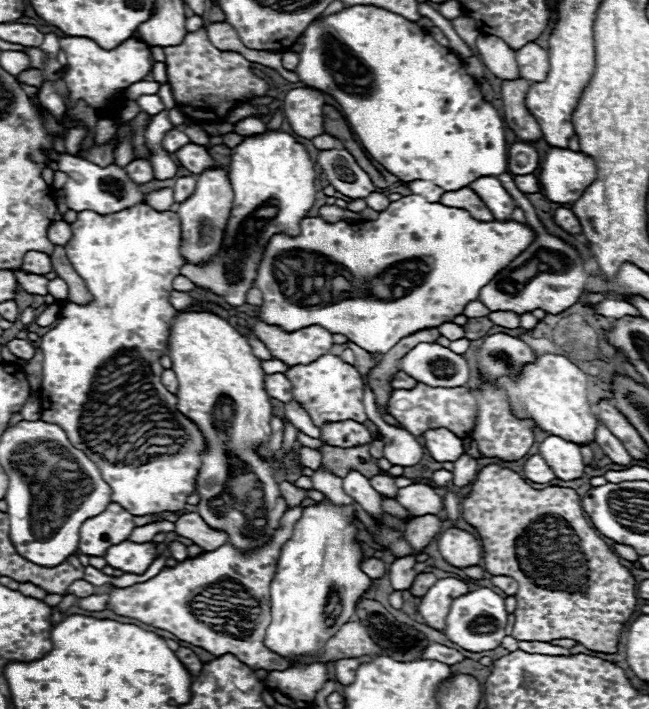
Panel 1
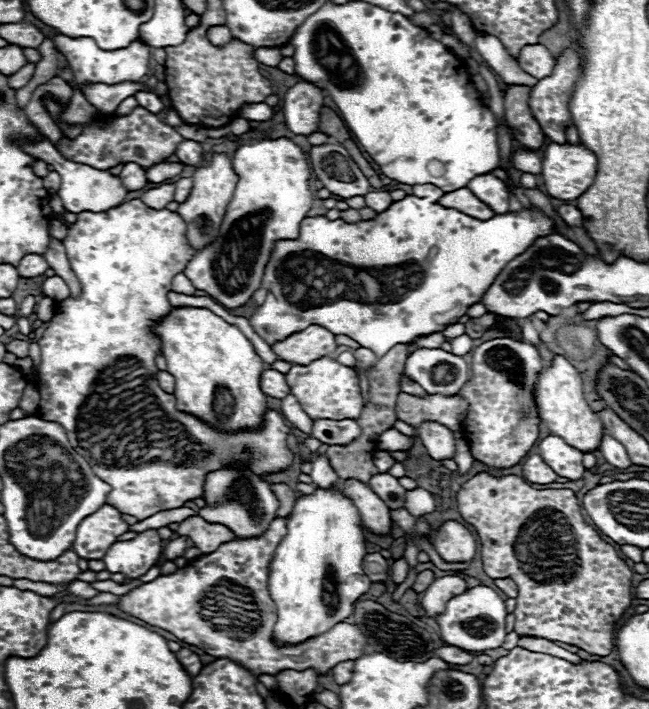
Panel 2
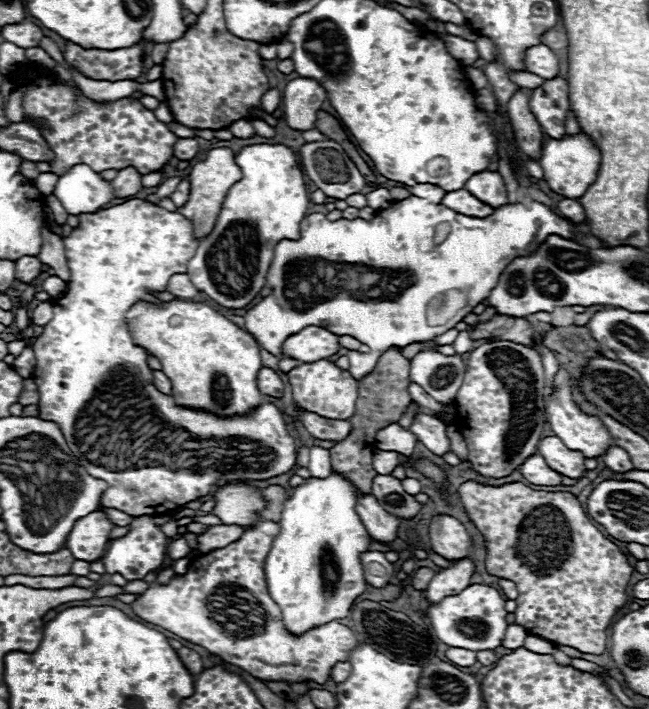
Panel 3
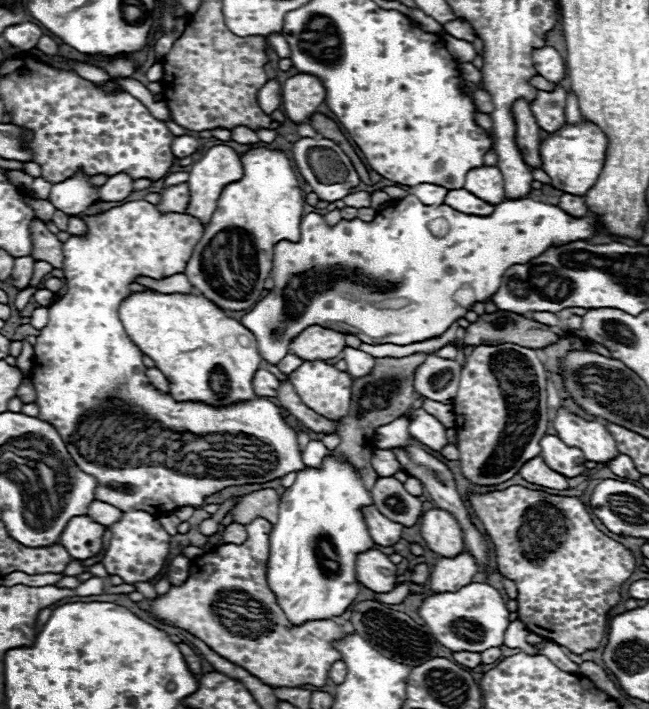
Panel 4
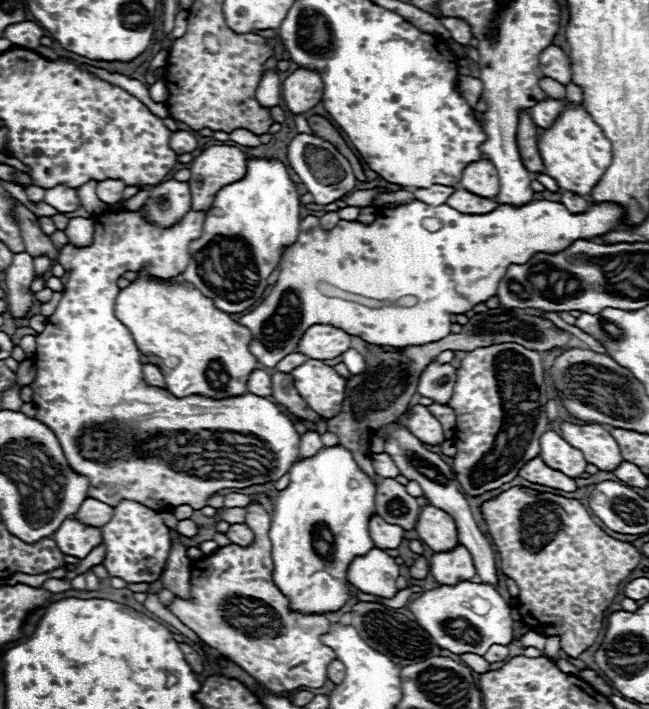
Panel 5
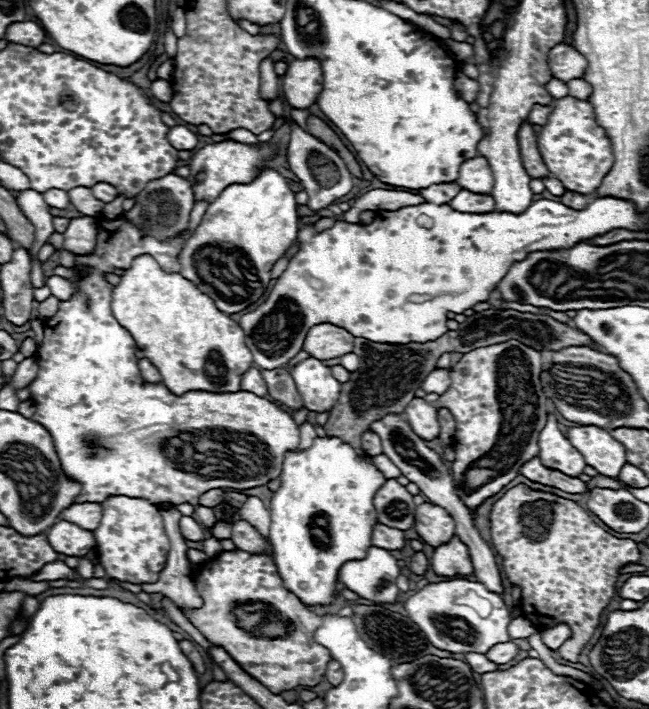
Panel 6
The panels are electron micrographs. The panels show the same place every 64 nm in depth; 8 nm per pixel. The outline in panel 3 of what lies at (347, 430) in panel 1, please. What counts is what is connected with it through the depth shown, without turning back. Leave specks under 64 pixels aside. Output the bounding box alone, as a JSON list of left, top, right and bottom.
[298,408,352,442]

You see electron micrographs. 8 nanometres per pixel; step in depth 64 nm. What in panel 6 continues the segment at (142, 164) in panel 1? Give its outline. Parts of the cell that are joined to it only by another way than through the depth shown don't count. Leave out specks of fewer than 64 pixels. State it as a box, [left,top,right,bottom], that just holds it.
[92,182,118,202]

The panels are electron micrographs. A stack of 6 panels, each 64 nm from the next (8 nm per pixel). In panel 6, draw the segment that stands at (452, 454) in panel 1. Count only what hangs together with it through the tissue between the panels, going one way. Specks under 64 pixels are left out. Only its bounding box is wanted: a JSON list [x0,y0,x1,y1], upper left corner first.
[404,398,440,440]

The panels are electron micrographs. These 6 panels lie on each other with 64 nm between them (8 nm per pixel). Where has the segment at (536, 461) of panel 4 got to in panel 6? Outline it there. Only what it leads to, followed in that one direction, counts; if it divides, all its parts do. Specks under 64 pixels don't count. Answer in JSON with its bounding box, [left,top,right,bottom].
[520,458,588,494]

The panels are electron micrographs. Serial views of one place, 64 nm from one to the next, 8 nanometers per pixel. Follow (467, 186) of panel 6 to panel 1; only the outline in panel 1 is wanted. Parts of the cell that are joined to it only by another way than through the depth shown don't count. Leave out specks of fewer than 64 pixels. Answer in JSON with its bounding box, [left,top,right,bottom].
[470,176,516,222]

